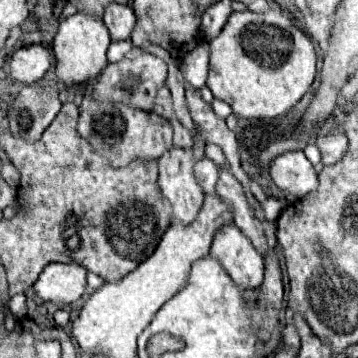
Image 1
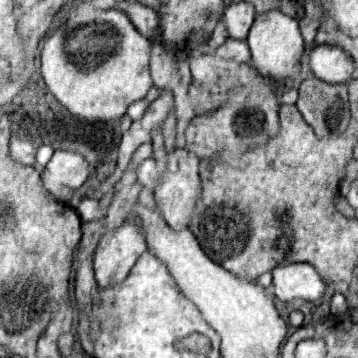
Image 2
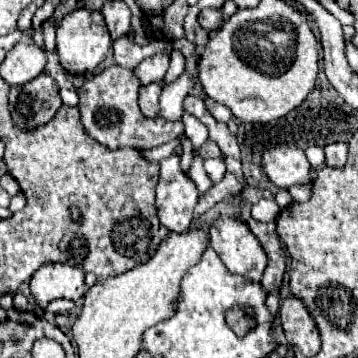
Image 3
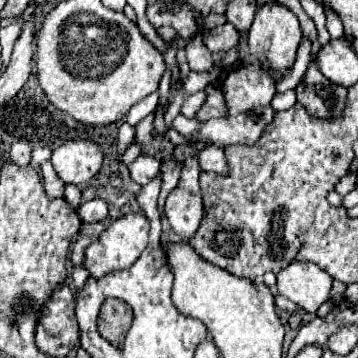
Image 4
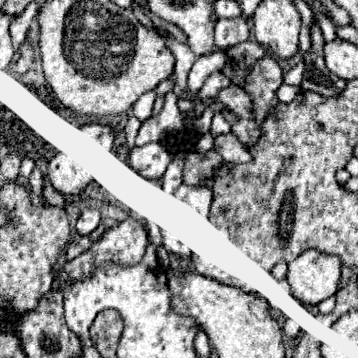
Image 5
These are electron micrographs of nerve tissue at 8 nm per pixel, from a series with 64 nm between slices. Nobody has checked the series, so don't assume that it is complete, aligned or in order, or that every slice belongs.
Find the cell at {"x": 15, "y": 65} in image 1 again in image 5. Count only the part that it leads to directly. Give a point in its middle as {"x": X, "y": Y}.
{"x": 345, "y": 60}

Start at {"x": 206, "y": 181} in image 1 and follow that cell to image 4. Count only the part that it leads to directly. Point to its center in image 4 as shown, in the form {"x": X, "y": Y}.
{"x": 143, "y": 170}

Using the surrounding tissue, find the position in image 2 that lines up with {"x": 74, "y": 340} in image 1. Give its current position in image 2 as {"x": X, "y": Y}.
{"x": 283, "y": 340}

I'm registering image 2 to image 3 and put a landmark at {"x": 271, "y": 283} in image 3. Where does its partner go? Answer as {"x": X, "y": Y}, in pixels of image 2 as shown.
{"x": 86, "y": 283}

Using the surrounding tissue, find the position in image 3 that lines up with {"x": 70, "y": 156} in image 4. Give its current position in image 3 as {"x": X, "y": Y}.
{"x": 287, "y": 156}

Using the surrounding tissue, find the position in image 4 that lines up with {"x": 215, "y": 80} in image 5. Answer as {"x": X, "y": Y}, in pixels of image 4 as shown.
{"x": 207, "y": 93}

